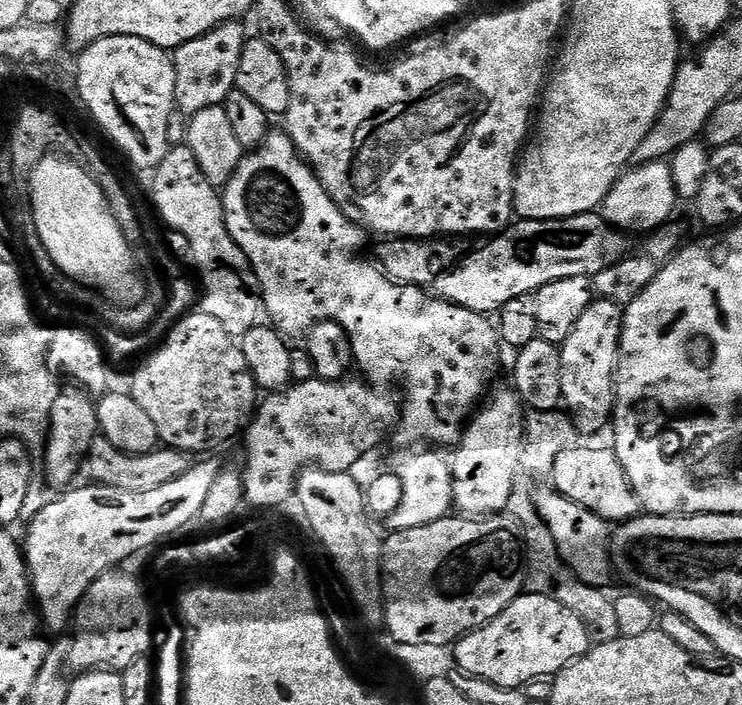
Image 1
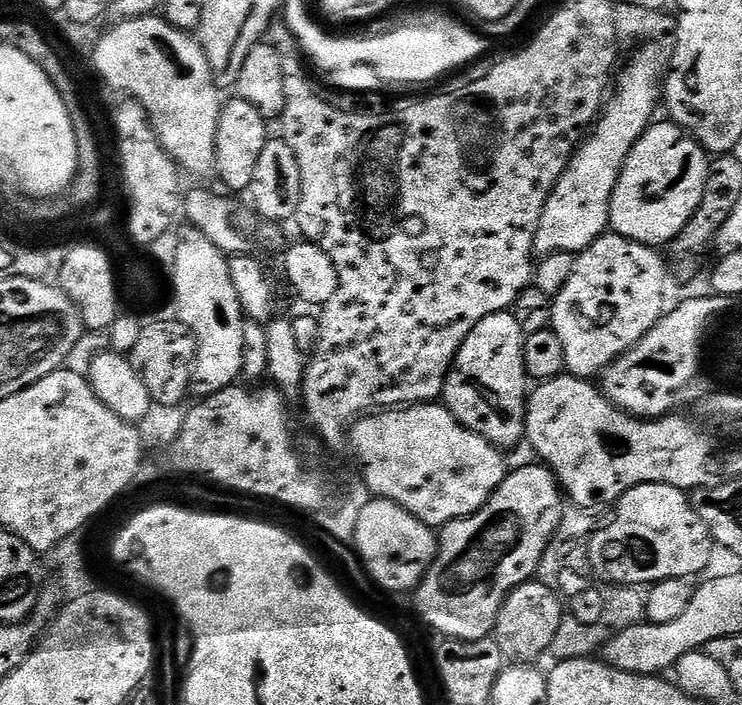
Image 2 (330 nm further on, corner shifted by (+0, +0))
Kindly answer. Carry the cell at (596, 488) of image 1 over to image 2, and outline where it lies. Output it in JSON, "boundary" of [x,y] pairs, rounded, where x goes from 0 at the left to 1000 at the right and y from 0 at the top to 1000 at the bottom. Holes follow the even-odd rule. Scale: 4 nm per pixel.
{"boundary":[[[896,687],[854,689],[827,716],[830,728],[815,749],[805,748],[794,769],[794,797],[810,824],[842,831],[877,831],[894,823],[927,823],[954,806],[962,767],[951,740],[941,735],[933,711],[919,696]]]}

